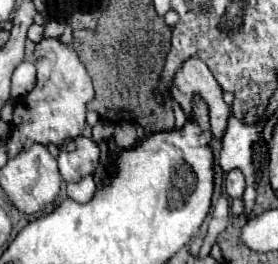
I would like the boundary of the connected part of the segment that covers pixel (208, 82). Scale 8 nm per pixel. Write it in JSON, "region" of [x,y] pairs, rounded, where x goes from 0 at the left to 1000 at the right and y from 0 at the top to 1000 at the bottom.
{"region":[[[683,216],[655,239],[619,307],[619,367],[647,390],[669,436],[691,428],[691,360],[712,352],[755,405],[755,466],[770,519],[799,519],[820,458],[820,398],[799,375],[799,330],[719,216]]]}

